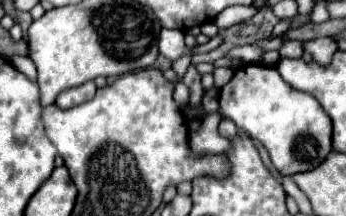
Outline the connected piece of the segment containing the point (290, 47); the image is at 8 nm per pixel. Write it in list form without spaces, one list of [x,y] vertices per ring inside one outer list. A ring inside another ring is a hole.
[[[285,38],[285,44],[283,44],[283,48],[279,50],[279,54],[281,54],[283,58],[301,58],[301,54],[303,54],[301,42],[297,42],[297,40],[287,40],[287,38]]]

